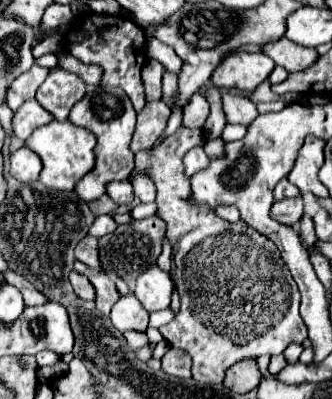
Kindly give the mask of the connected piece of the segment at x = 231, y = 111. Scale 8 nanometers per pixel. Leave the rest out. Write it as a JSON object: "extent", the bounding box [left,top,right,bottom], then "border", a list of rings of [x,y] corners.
{"extent":[222,93,258,125],"border":[[[224,93],[222,95],[222,105],[224,105],[224,115],[226,115],[228,123],[250,125],[258,117],[256,105],[246,97]]]}

